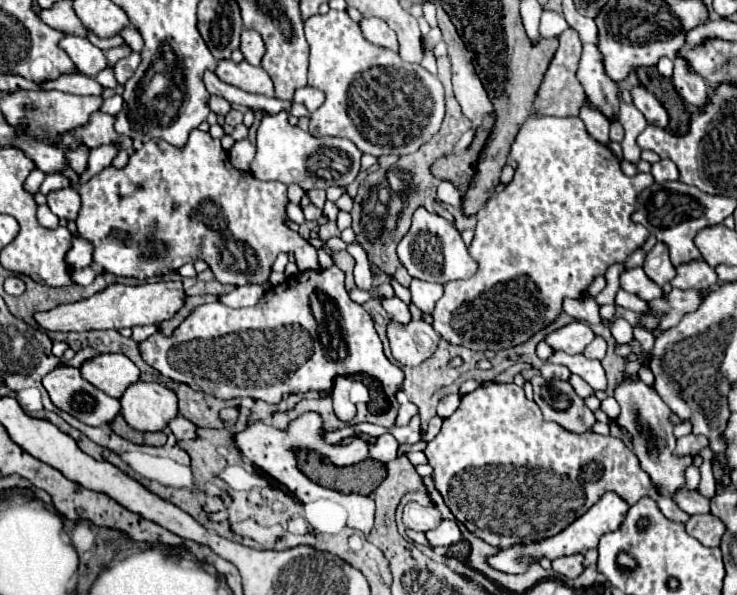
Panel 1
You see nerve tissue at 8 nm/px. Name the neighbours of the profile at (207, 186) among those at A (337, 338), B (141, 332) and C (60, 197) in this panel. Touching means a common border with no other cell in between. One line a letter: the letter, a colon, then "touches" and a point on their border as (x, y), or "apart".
A: touches (309, 269)
B: apart
C: touches (80, 202)

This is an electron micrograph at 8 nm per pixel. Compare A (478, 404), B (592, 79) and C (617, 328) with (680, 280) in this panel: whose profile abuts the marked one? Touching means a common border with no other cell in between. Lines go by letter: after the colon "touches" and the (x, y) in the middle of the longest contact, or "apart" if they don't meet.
A: apart
B: apart
C: apart

